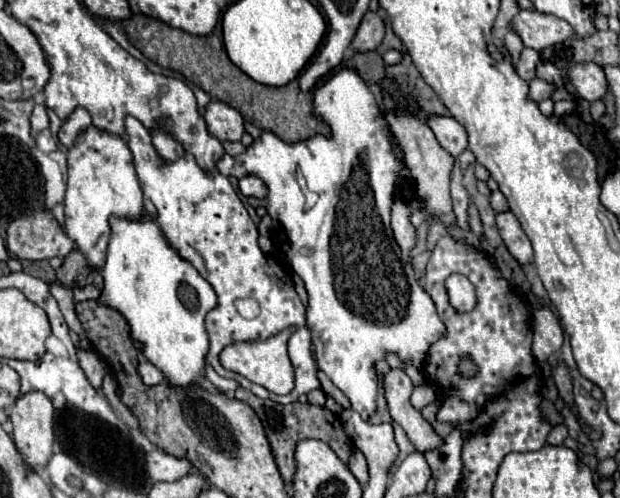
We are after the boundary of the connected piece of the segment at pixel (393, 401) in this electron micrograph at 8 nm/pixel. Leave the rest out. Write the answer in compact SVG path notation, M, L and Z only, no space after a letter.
M389 369L389 373L383 375L383 389L385 389L385 399L387 399L393 421L405 429L405 433L411 439L411 443L415 445L415 449L425 453L425 451L437 447L437 443L441 443L441 439L437 437L433 427L421 417L421 413L415 411L409 403L413 383L405 375L405 371Z

